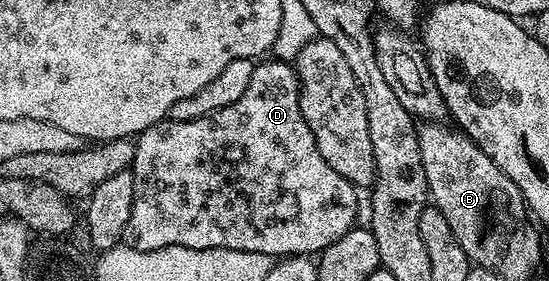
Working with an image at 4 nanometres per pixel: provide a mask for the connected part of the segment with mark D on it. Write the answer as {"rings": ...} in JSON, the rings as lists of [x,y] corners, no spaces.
{"rings":[[[287,61],[256,62],[253,69],[253,77],[245,93],[241,93],[240,99],[233,101],[233,105],[225,105],[225,109],[217,109],[217,113],[209,113],[209,117],[197,117],[197,121],[173,121],[163,119],[155,123],[149,129],[145,129],[134,140],[135,161],[133,170],[135,173],[135,196],[133,197],[133,209],[129,213],[129,225],[125,225],[123,243],[138,251],[156,251],[166,247],[188,247],[189,249],[237,249],[249,253],[265,253],[272,257],[286,257],[289,255],[318,256],[337,237],[345,237],[351,228],[356,226],[359,215],[359,195],[354,183],[341,177],[325,157],[321,157],[321,149],[317,149],[317,141],[313,137],[313,129],[305,125],[305,117],[301,113],[301,94],[299,89],[299,75],[294,66]]]}

